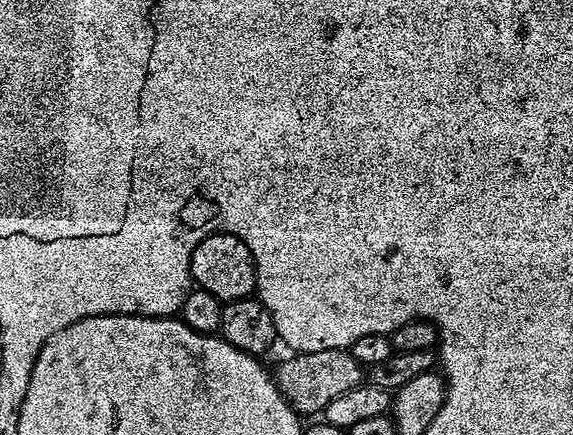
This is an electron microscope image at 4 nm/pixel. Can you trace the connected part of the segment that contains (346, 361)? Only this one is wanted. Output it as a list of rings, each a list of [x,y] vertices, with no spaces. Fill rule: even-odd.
[[[348,349],[307,352],[306,354],[294,353],[289,357],[293,358],[287,359],[278,370],[275,370],[275,377],[277,387],[281,389],[281,395],[293,405],[298,415],[320,415],[327,408],[327,404],[331,404],[331,400],[335,400],[335,396],[343,396],[343,392],[351,392],[351,388],[362,385],[363,378],[361,378],[361,374],[363,374],[363,367],[355,360],[355,356]]]

